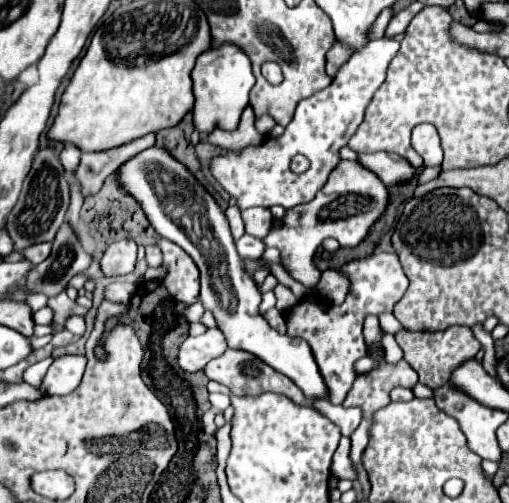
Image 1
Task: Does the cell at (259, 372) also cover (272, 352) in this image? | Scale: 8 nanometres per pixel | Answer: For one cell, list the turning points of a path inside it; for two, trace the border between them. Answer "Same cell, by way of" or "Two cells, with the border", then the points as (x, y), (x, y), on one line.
Two cells, with the border (228, 348), (256, 355), (267, 365), (275, 369), (275, 371), (289, 377), (301, 389), (305, 397), (313, 402)

